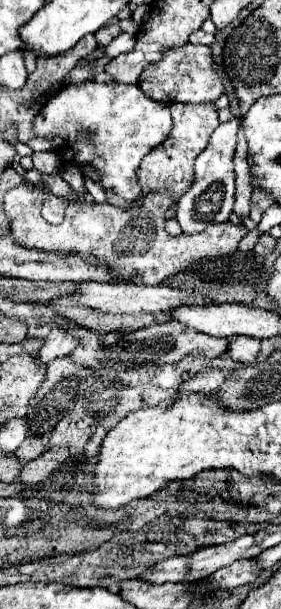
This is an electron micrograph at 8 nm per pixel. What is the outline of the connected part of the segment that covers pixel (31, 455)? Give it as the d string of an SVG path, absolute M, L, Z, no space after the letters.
M50 432L48 434L28 434L28 438L20 444L20 448L16 448L16 456L24 462L28 460L34 460L38 458L40 454L46 452L46 446L48 446L48 438L50 438Z

